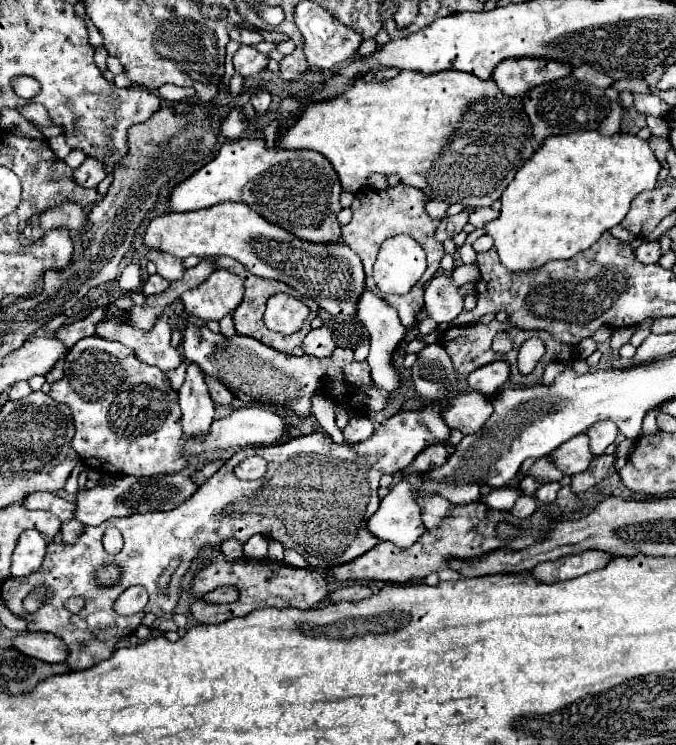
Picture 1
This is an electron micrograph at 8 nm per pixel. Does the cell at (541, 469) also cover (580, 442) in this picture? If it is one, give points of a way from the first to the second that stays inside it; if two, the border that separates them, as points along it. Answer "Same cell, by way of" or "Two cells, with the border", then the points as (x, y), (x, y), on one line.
Two cells, with the border (548, 457), (556, 465), (556, 468), (558, 468), (558, 470), (560, 470), (560, 472), (562, 472), (562, 474), (565, 475)

